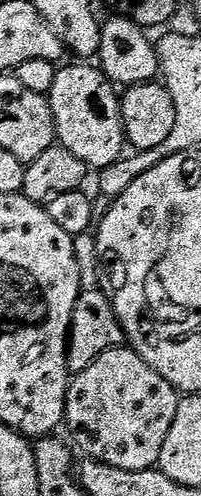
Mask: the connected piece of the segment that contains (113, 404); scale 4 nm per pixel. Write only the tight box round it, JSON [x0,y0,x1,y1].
[64,348,181,472]

